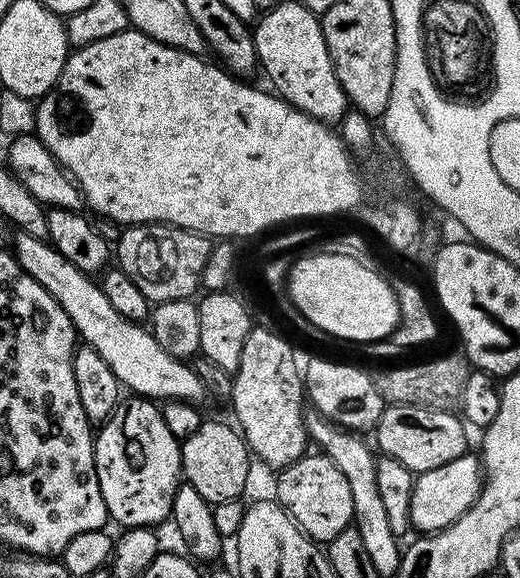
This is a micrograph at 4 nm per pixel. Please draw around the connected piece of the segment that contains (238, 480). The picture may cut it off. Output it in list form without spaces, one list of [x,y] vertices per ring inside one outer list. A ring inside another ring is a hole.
[[[203,421],[191,436],[182,440],[179,449],[183,462],[182,478],[189,485],[193,485],[193,489],[197,489],[197,493],[201,493],[201,497],[205,497],[205,501],[212,505],[239,499],[247,487],[247,478],[251,475],[253,456],[247,442],[242,434],[228,423]]]

